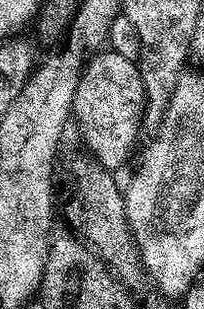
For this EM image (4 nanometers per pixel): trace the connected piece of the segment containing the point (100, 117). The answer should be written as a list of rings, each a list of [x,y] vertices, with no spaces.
[[[112,51],[92,54],[81,71],[79,87],[75,87],[71,121],[77,124],[93,160],[110,171],[123,168],[137,145],[137,136],[143,133],[144,120],[145,88],[136,61]]]

